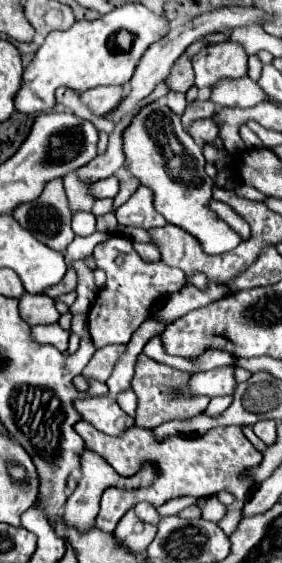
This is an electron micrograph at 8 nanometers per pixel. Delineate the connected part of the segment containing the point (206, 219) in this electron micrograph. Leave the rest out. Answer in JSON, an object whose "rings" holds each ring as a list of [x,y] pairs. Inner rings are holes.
{"rings":[[[154,100],[146,106],[142,106],[142,110],[132,118],[130,126],[122,132],[122,150],[124,156],[128,160],[128,170],[140,180],[140,184],[148,186],[154,192],[154,208],[170,222],[176,224],[180,228],[184,228],[186,232],[190,232],[192,236],[198,238],[198,242],[202,244],[204,252],[208,254],[222,254],[228,250],[234,250],[240,244],[240,236],[224,222],[220,220],[210,208],[208,208],[208,200],[212,198],[212,186],[214,182],[208,178],[208,174],[204,172],[204,156],[202,156],[202,148],[192,140],[192,136],[182,128],[180,124],[180,116],[176,116],[164,100]]]}

